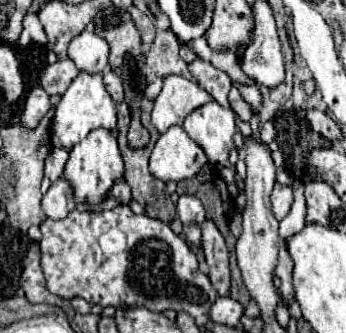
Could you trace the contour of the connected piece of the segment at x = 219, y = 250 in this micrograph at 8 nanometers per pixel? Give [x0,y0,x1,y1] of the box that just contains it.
[203,220,229,296]

